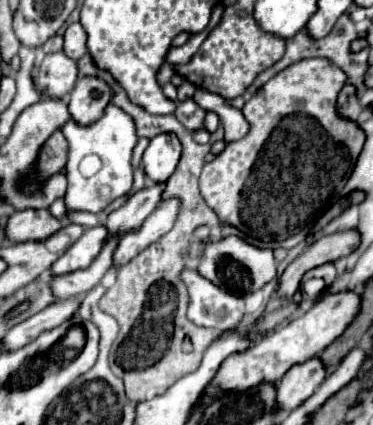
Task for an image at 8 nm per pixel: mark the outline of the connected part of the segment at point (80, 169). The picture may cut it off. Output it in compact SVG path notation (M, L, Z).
M108 104L104 110L104 116L90 126L78 126L74 120L68 120L62 126L62 134L68 140L70 152L68 152L68 164L66 164L66 176L68 176L68 190L64 196L64 204L68 214L70 212L100 212L104 210L112 200L122 198L132 188L132 148L138 140L136 128L132 118L116 108L114 104Z

